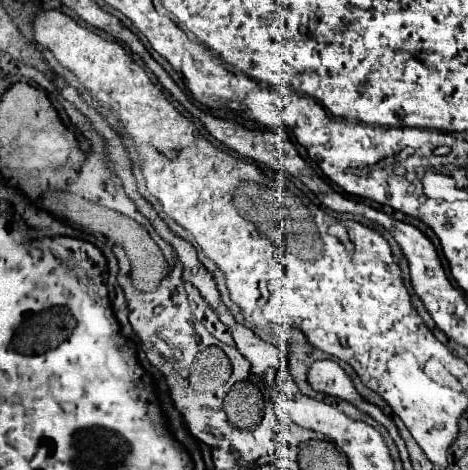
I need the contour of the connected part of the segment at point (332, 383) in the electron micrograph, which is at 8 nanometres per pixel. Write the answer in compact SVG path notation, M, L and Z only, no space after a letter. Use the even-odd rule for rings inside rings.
M319 360L319 362L313 362L313 366L309 368L309 384L317 392L331 394L331 396L337 396L337 398L343 398L343 400L355 404L359 410L361 408L379 408L379 406L367 402L355 390L349 374L335 360Z

